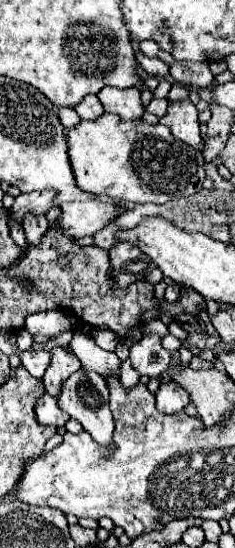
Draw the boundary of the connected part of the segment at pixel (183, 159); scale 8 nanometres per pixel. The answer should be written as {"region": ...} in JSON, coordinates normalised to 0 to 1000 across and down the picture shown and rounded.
{"region":[[[438,208],[404,219],[345,219],[328,230],[277,241],[285,252],[285,281],[302,292],[302,310],[319,318],[319,336],[404,358],[523,365],[557,372],[702,372],[711,365],[813,358],[855,347],[872,314],[864,314],[864,285],[855,274],[813,270],[719,241],[694,226],[626,226],[617,219],[506,219],[489,208]]]}

